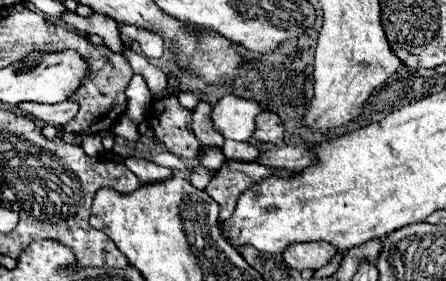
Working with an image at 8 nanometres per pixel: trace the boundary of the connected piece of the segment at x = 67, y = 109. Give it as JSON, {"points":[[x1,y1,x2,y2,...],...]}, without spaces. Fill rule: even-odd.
{"points":[[24,102,16,106,18,112,22,112,22,116,40,120,44,124,52,124,52,126,62,126,68,120,72,120,78,112,78,104,76,102,60,102,60,104,36,104,36,102]]}

